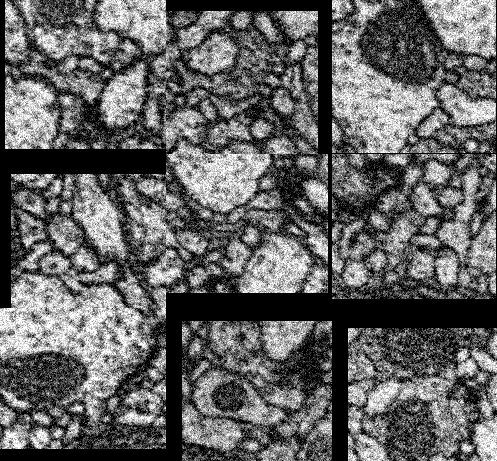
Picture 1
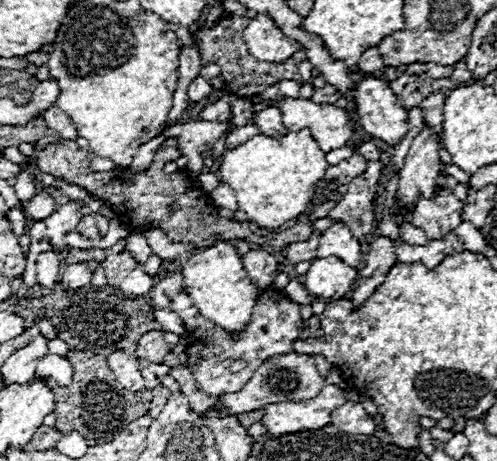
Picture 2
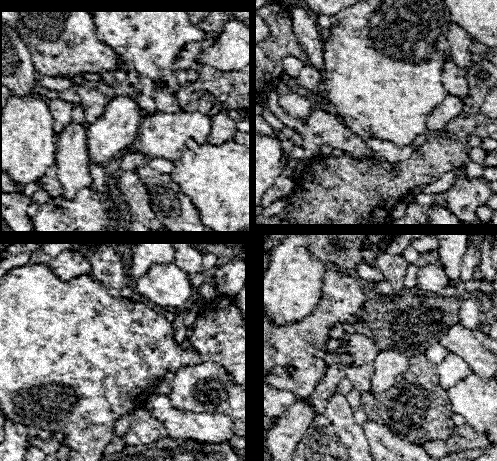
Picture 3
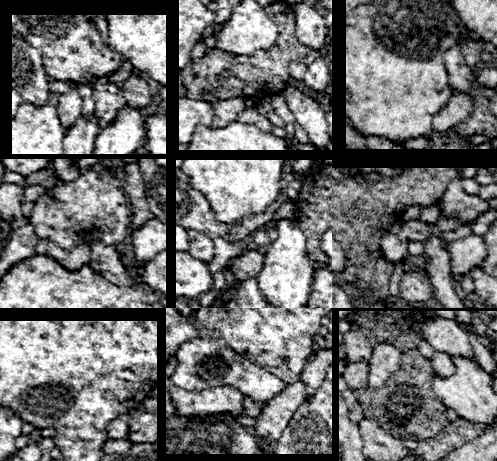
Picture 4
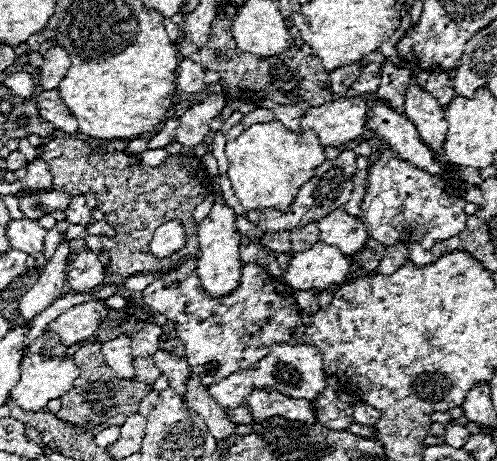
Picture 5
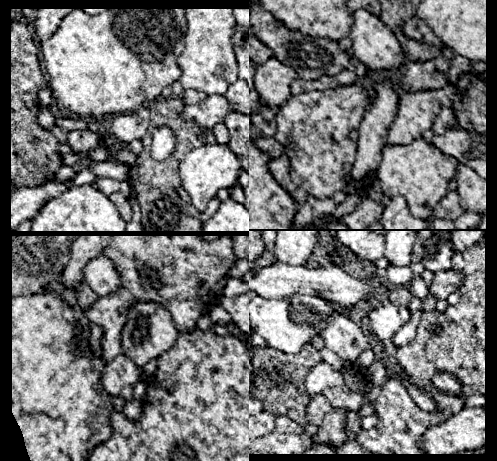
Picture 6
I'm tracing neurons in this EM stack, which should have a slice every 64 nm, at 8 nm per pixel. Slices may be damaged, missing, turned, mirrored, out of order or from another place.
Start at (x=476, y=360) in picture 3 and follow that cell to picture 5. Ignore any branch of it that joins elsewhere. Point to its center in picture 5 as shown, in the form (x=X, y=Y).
(x=80, y=321)

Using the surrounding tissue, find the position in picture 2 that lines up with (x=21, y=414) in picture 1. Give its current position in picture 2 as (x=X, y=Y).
(x=475, y=426)

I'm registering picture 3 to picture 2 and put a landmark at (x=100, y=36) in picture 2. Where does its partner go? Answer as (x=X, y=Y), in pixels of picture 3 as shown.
(x=403, y=29)

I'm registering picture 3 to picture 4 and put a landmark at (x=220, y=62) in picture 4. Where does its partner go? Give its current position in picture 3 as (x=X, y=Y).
(x=209, y=77)

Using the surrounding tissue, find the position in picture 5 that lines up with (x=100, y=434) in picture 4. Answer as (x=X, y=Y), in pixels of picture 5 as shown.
(x=387, y=420)

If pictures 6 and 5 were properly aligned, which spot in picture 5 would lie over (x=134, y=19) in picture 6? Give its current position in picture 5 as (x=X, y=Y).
(x=90, y=32)

